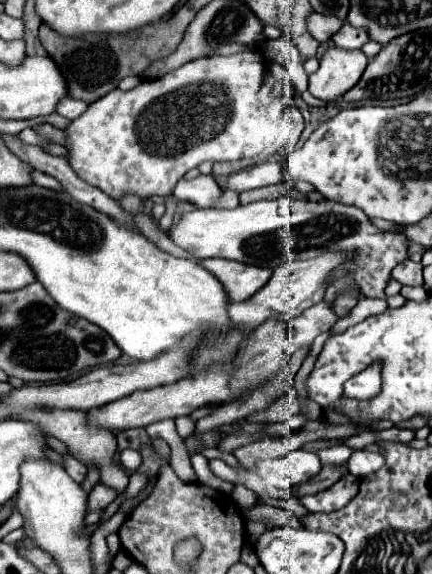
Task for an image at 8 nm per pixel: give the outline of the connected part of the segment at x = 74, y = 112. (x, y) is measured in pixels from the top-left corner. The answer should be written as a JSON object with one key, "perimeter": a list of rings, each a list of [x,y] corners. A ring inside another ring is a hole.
{"perimeter":[[[69,96],[63,97],[56,107],[56,112],[67,119],[77,119],[89,105]]]}

